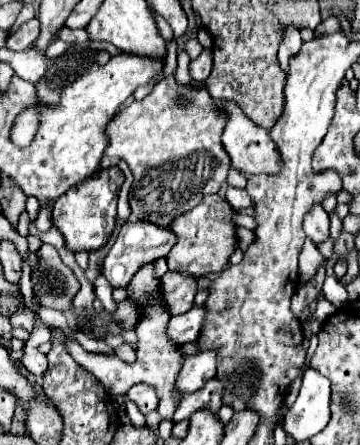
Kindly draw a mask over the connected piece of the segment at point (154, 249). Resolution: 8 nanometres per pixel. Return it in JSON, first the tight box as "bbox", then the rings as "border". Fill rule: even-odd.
{"bbox":[102,221,176,289],"border":[[[126,221],[118,233],[116,243],[112,245],[112,249],[108,251],[104,265],[102,265],[102,275],[106,277],[106,281],[110,283],[112,289],[116,287],[128,287],[128,281],[132,281],[132,277],[136,275],[136,269],[140,269],[142,265],[154,263],[160,257],[166,257],[170,253],[170,249],[174,247],[176,237],[170,229],[162,229],[156,225],[150,225],[146,221]]]}

